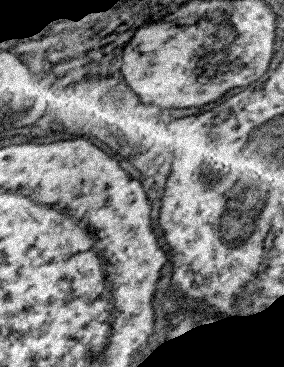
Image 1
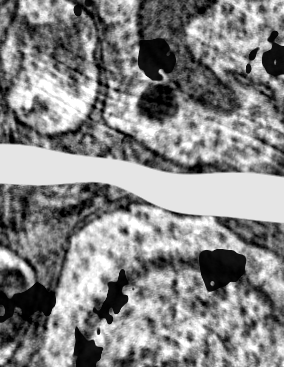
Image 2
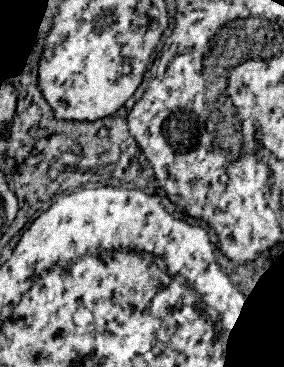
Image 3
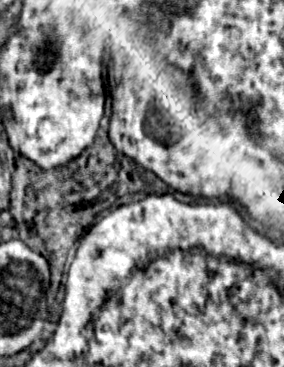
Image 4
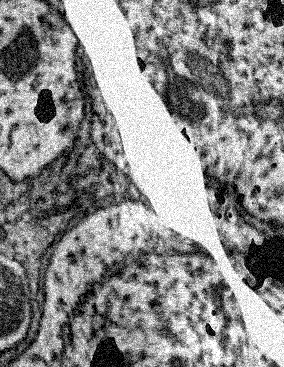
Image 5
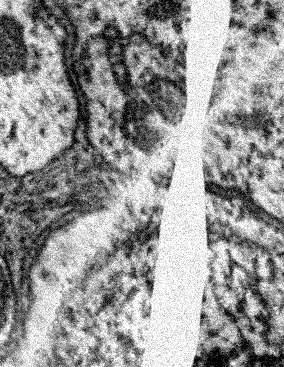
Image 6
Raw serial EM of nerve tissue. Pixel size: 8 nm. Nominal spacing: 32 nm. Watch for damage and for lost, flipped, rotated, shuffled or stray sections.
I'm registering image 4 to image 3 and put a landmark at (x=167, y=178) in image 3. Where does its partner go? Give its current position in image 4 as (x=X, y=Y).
(x=170, y=173)

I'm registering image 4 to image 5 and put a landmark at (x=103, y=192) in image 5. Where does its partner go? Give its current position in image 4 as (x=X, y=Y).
(x=124, y=190)

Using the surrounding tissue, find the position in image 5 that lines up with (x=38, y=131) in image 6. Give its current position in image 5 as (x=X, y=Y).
(x=36, y=136)

